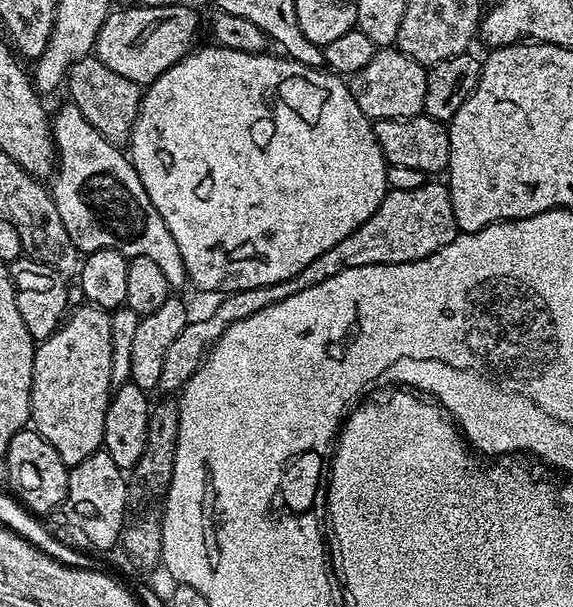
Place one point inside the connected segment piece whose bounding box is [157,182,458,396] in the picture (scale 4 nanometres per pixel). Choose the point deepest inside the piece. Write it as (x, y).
(409, 225)

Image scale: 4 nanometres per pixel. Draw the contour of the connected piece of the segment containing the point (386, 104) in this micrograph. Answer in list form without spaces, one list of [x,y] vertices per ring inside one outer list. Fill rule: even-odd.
[[[389,46],[381,48],[347,81],[354,102],[358,102],[358,110],[366,114],[368,119],[377,120],[409,120],[421,115],[426,102],[426,78],[428,68],[414,62],[399,48]]]

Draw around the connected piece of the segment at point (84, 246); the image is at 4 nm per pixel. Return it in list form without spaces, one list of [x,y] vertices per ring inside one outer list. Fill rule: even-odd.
[[[65,102],[51,117],[52,136],[56,139],[56,155],[58,167],[50,184],[54,202],[58,206],[58,214],[62,218],[62,226],[66,226],[66,234],[70,234],[70,242],[81,254],[94,250],[118,250],[123,256],[151,258],[157,266],[162,266],[162,274],[166,274],[169,289],[176,290],[189,283],[188,271],[182,262],[182,254],[178,254],[178,242],[166,230],[166,222],[162,222],[162,214],[150,202],[150,194],[146,186],[142,186],[140,175],[134,170],[131,159],[124,156],[117,145],[106,142],[86,118],[82,118],[82,110],[71,102]]]

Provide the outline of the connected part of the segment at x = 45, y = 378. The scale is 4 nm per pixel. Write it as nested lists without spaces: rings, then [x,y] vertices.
[[[90,303],[83,307],[73,311],[50,338],[36,344],[32,375],[31,427],[58,450],[58,458],[69,466],[101,451],[106,410],[114,388],[110,374],[112,317]]]

